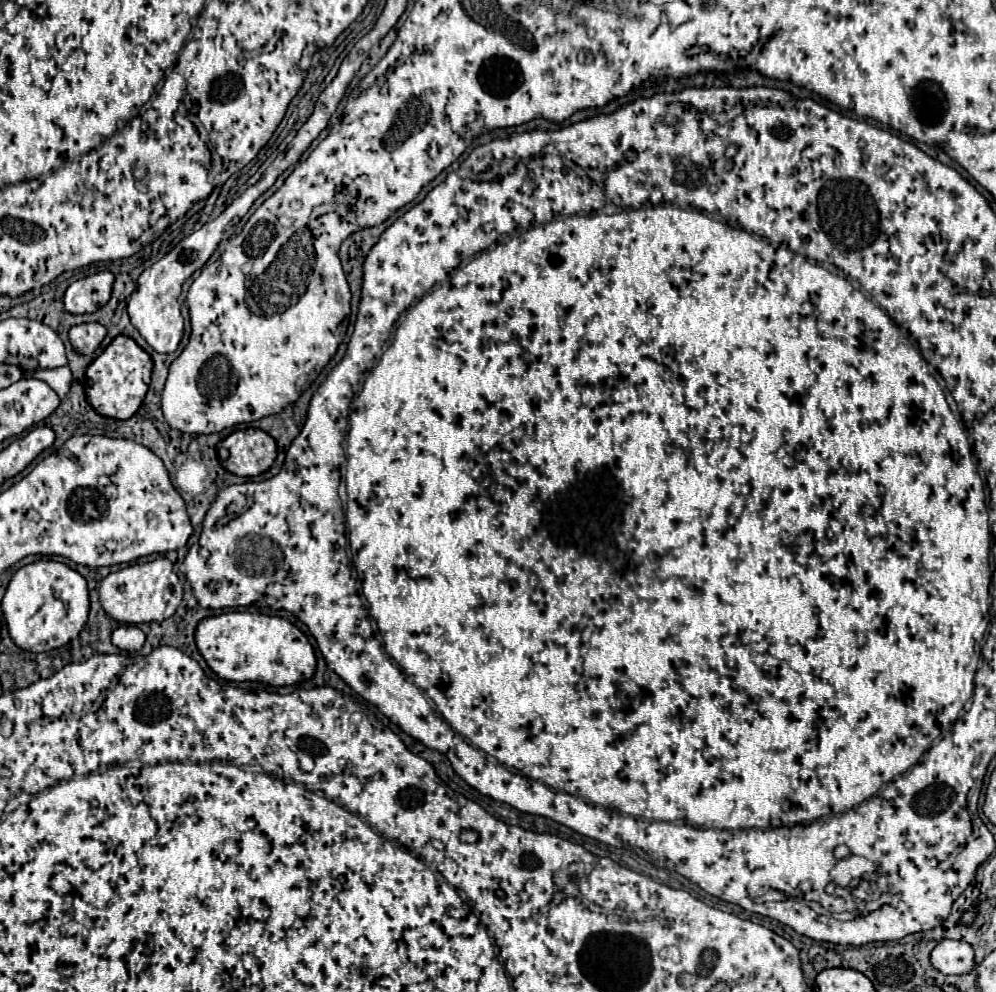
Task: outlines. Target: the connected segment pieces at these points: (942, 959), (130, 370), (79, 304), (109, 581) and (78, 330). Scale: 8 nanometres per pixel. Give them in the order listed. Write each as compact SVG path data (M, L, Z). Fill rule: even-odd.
M943 939L931 951L931 965L945 975L963 975L973 971L973 947L965 941Z
M115 337L109 347L91 361L85 373L85 395L89 405L103 417L113 419L129 419L137 413L147 393L147 383L151 381L153 361L151 357L131 339L131 337Z
M101 271L71 283L65 291L65 311L95 313L109 301L113 279L115 277L111 271Z
M165 557L113 571L101 581L99 587L99 601L101 607L107 611L107 615L119 623L131 625L147 621L165 621L173 617L177 607L181 605L181 599L183 599L183 583L173 571L173 563Z
M85 323L85 325L71 327L69 341L77 353L91 355L101 345L105 335L107 335L107 329L101 323Z

